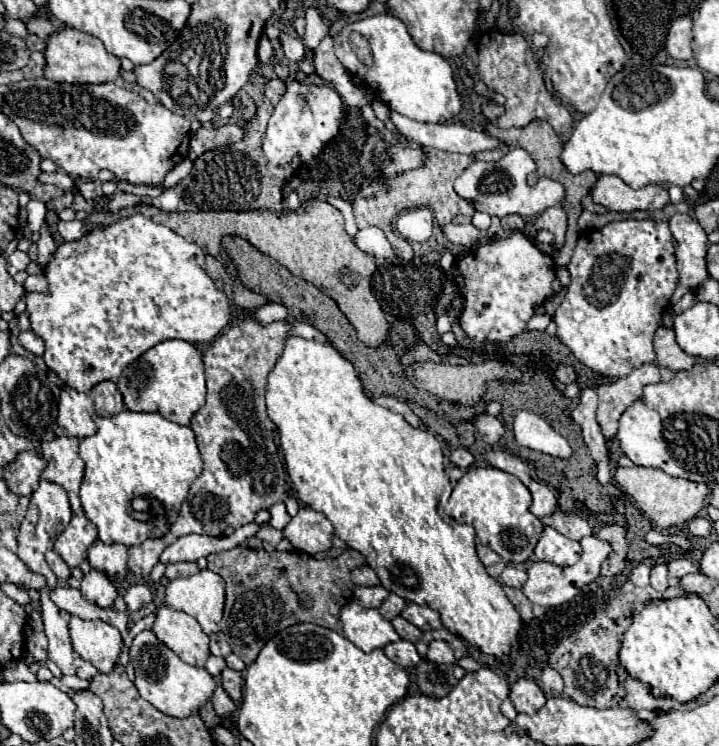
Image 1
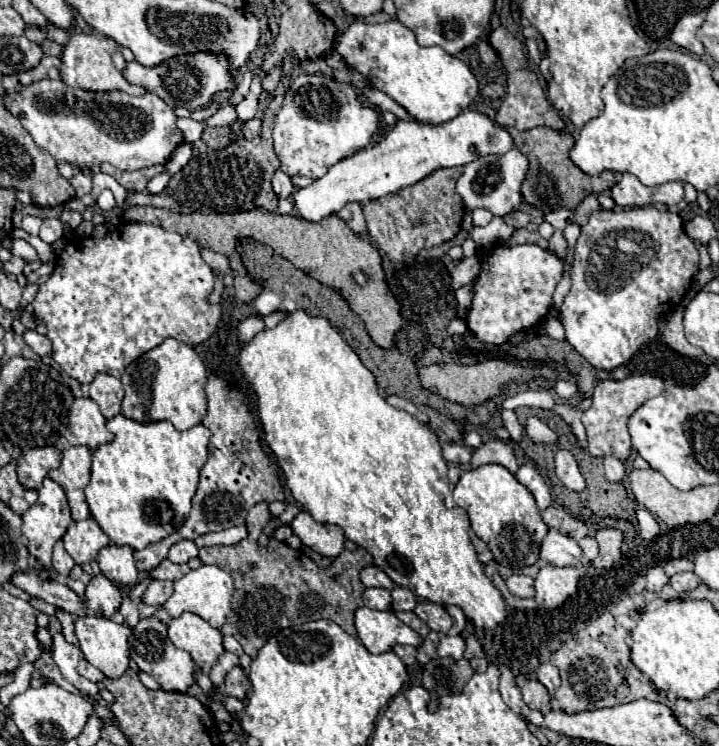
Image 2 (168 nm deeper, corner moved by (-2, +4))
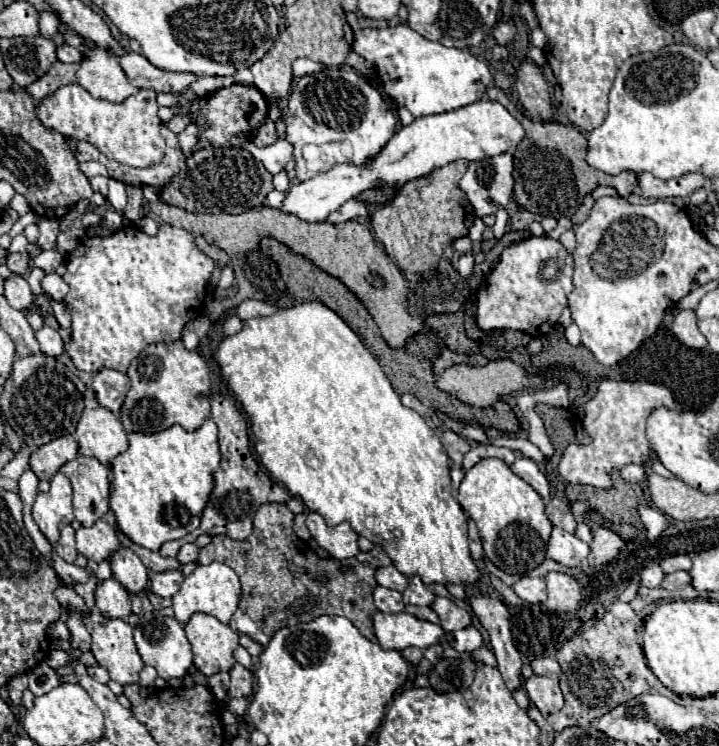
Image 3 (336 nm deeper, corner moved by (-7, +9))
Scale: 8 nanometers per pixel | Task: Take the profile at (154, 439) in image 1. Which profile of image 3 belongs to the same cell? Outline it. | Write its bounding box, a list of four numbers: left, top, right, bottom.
[108,419,220,551]

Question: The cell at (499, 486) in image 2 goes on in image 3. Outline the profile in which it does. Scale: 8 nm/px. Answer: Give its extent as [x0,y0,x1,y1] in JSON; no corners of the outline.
[458,459,552,575]

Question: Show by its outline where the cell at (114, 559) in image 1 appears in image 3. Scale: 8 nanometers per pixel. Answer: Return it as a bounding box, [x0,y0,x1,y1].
[112,547,148,593]

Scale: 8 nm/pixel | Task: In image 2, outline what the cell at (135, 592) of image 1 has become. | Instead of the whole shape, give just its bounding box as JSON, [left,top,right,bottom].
[141,580,173,606]

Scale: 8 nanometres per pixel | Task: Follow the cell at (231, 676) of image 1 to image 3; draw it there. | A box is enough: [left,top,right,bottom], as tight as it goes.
[230,665,254,697]

